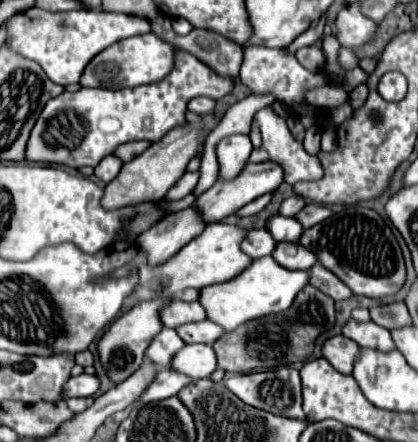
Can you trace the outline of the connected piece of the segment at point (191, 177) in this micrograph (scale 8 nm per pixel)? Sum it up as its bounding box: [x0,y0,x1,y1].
[168,171,200,201]

